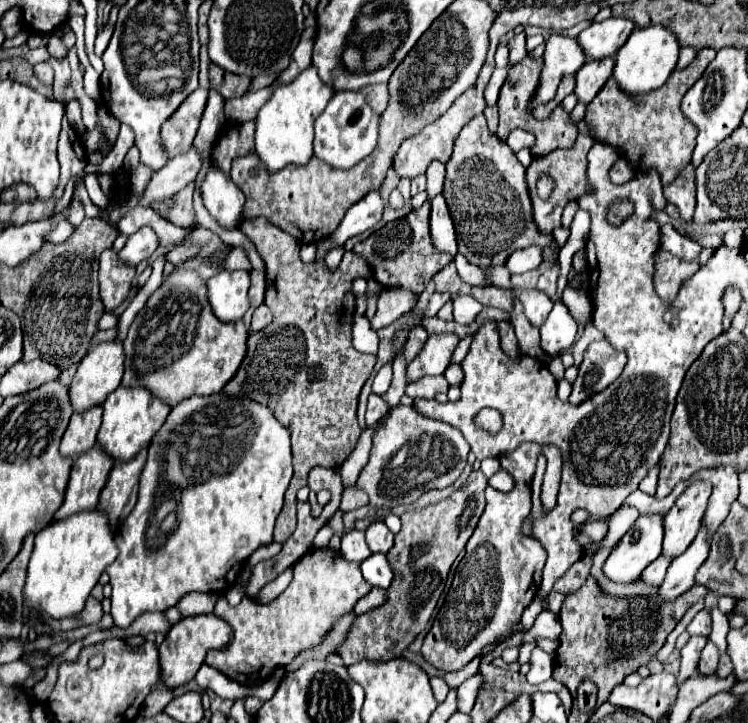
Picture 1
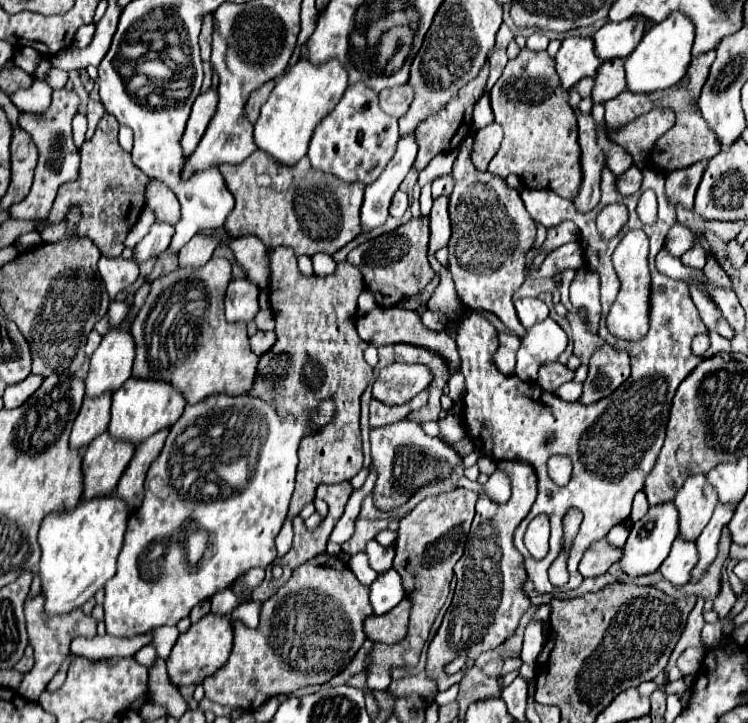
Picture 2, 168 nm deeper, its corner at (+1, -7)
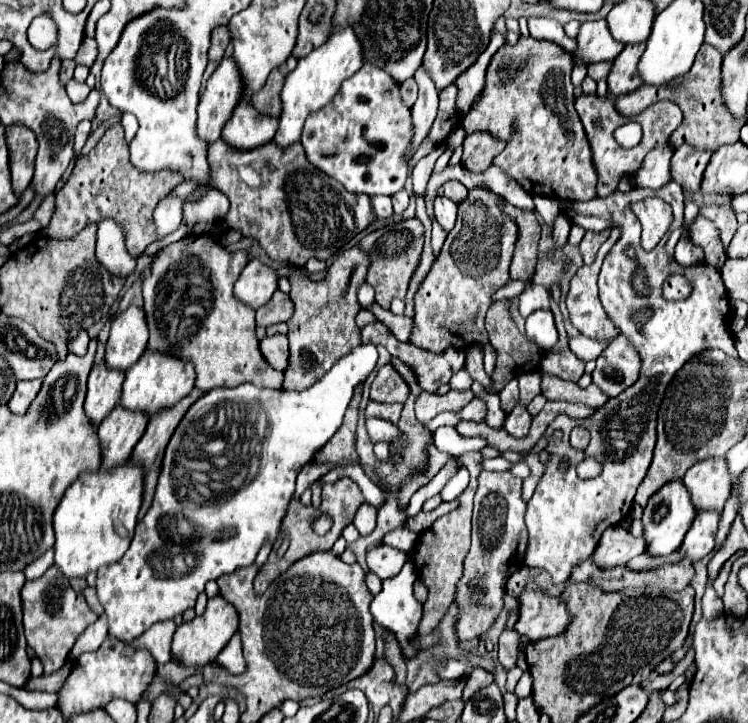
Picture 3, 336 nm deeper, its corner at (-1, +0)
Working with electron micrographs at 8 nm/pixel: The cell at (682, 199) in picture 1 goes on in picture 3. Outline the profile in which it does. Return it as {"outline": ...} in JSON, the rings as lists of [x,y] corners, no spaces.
{"outline":[[[683,144],[679,148],[675,148],[673,160],[671,160],[671,172],[673,172],[673,180],[689,192],[697,192],[701,186],[701,178],[705,172],[705,166],[711,158],[711,152],[705,150],[697,150],[689,144]]]}

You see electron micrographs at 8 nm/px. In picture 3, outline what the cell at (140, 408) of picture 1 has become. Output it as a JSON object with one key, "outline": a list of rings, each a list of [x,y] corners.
{"outline":[[[145,350],[145,354],[125,372],[121,406],[129,410],[141,410],[147,414],[155,414],[161,408],[177,404],[195,388],[195,368],[187,360],[179,360],[173,356],[163,356],[163,352]]]}

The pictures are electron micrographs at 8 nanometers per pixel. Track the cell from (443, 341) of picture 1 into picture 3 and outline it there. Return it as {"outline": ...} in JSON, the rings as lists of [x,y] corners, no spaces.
{"outline":[[[391,364],[381,366],[373,384],[371,384],[371,400],[373,402],[399,402],[403,404],[409,396],[409,388],[403,382],[403,378],[395,372],[395,368]]]}

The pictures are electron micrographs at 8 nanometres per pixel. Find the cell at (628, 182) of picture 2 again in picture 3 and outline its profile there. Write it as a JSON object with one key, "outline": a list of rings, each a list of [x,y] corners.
{"outline":[[[669,144],[653,148],[645,160],[639,172],[635,174],[635,184],[639,188],[653,188],[659,190],[665,184],[671,182],[671,156],[673,148]]]}

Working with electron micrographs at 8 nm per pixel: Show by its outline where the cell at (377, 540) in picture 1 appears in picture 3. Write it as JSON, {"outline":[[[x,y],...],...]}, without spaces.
{"outline":[[[377,546],[367,552],[367,566],[381,580],[397,576],[401,572],[405,560],[407,560],[407,554],[397,548],[391,548],[391,546]]]}

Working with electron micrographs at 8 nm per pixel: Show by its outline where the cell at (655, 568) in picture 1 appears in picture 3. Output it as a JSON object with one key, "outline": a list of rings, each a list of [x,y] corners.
{"outline":[[[703,510],[697,514],[691,530],[687,532],[679,552],[685,556],[685,562],[699,560],[707,556],[715,548],[715,534],[719,530],[721,512],[717,510]]]}

